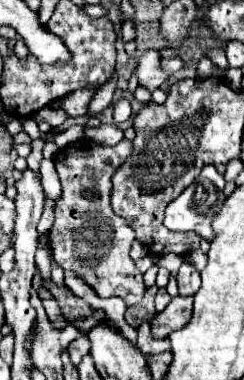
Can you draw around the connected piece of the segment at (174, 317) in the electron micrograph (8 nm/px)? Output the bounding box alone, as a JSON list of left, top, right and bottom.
[152,296,194,338]

